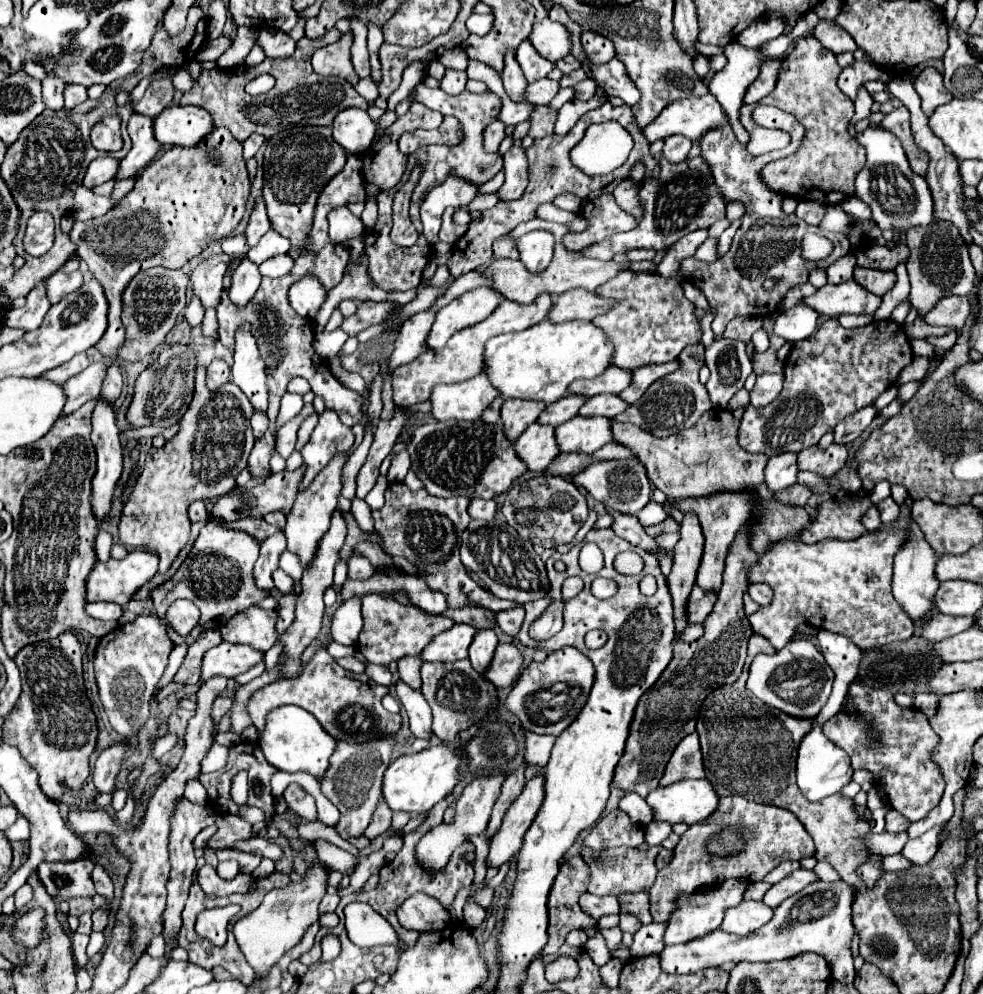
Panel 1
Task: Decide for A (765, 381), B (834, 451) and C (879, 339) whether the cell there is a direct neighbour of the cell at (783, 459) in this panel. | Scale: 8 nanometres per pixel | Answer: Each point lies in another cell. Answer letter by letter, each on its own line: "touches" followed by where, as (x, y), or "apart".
A: apart
B: touches (797, 462)
C: touches (782, 452)

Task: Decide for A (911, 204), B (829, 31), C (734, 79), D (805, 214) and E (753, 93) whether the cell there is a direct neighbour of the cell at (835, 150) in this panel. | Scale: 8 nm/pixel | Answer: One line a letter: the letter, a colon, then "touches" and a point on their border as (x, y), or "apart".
A: touches (863, 165)
B: touches (823, 45)
C: touches (794, 44)
D: touches (813, 201)
E: touches (776, 80)

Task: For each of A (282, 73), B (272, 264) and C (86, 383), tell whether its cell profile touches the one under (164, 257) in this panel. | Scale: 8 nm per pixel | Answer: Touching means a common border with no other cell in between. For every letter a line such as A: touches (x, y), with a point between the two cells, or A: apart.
A: touches (230, 133)
B: apart
C: touches (104, 377)

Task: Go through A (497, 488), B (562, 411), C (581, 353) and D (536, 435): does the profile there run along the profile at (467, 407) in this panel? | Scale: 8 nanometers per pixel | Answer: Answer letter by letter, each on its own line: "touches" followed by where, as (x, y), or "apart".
A: touches (460, 419)
B: apart
C: touches (491, 383)
D: apart

